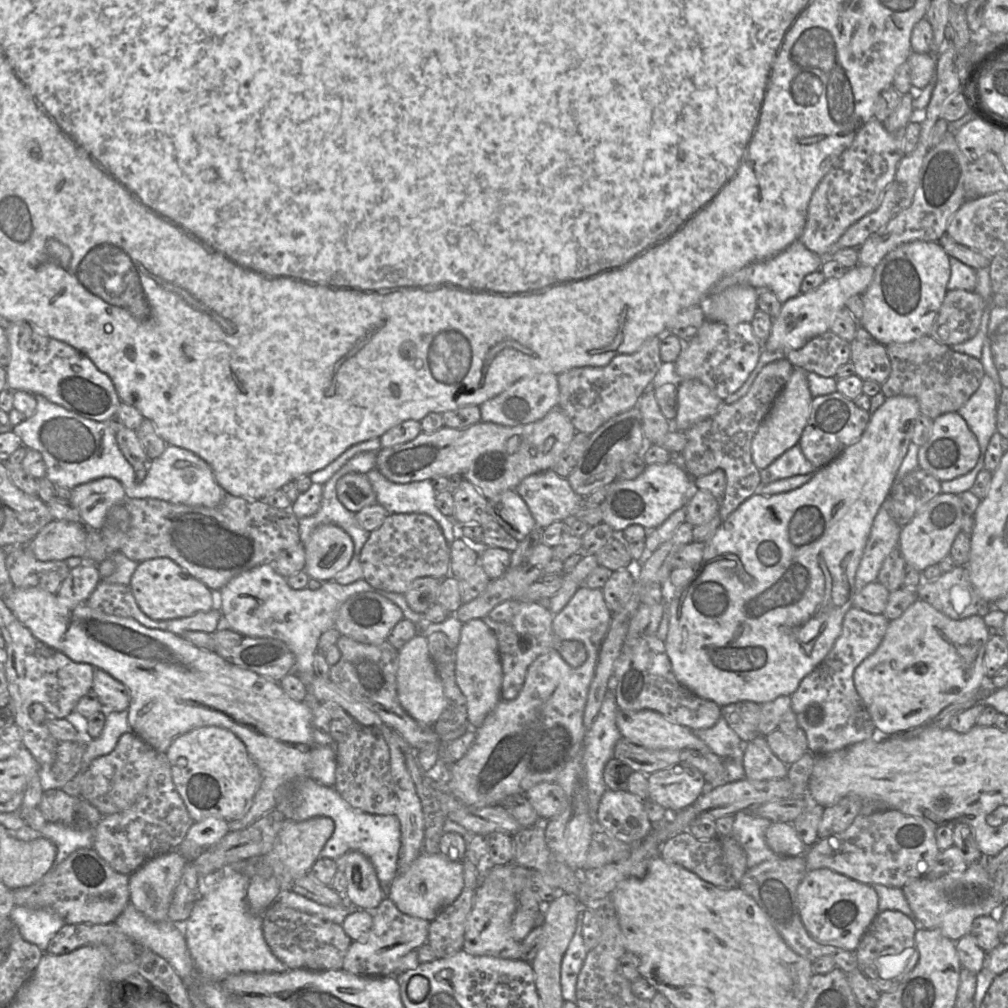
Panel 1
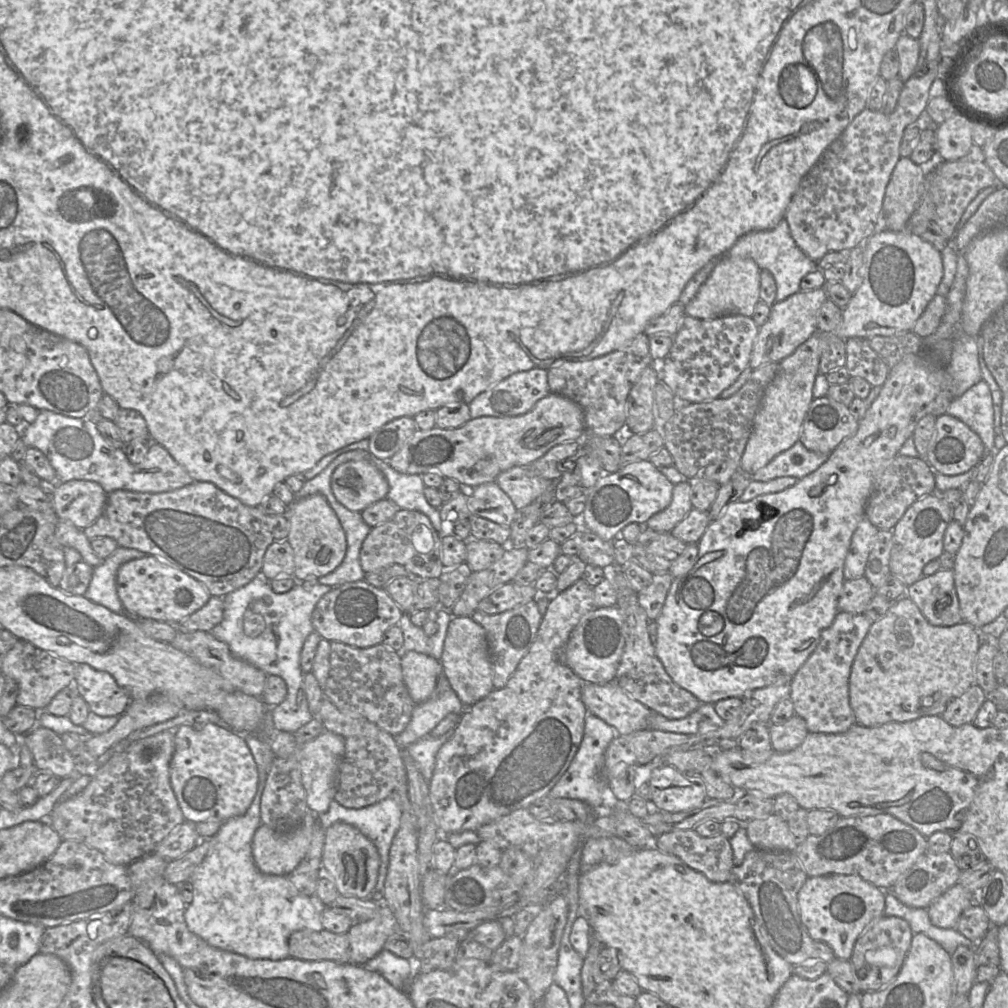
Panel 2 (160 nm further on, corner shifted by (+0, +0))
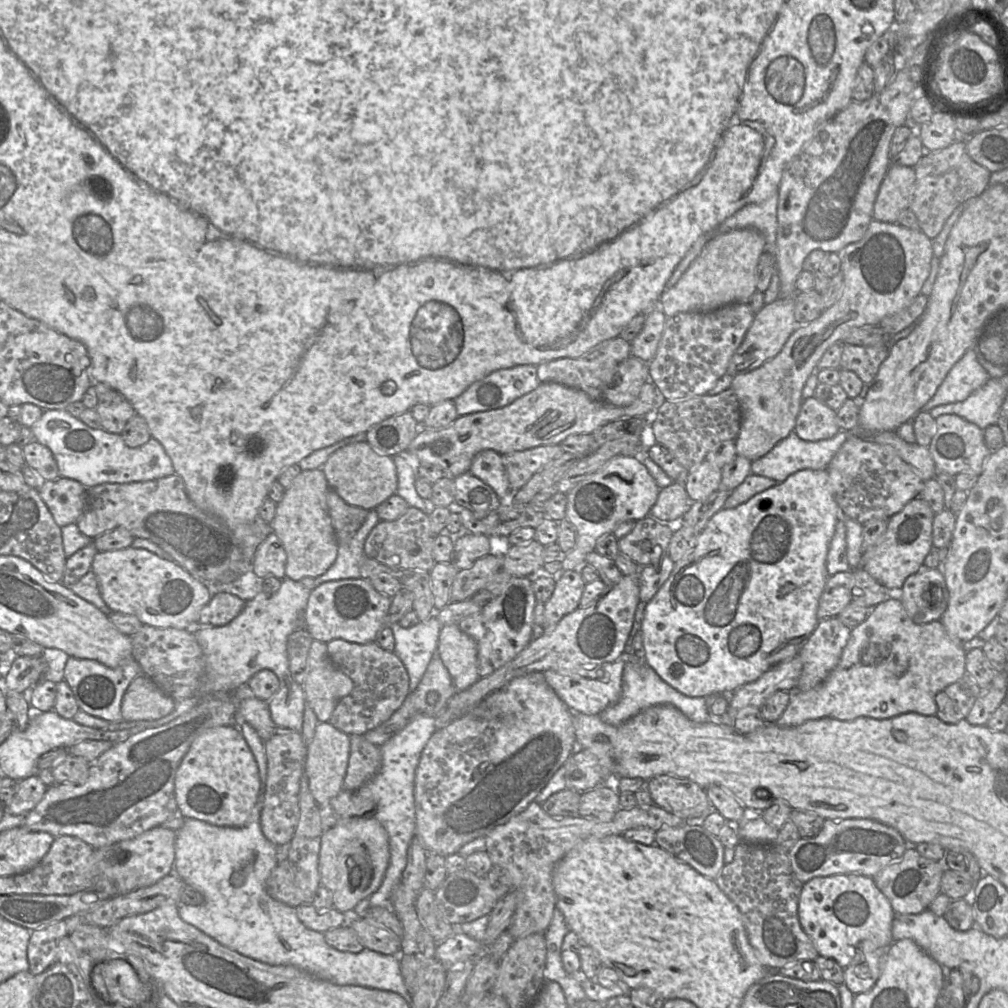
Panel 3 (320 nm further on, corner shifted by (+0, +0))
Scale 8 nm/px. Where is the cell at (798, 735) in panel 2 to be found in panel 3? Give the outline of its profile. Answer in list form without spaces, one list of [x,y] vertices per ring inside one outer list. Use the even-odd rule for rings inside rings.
[[[890,598],[872,608],[865,621],[851,629],[850,638],[839,663],[824,681],[808,691],[791,690],[787,708],[774,723],[786,728],[820,718],[852,721],[858,717],[889,719],[907,712],[936,715],[936,695],[966,673],[966,652],[963,643],[952,638],[939,620],[928,624],[916,624],[908,616],[902,602]]]

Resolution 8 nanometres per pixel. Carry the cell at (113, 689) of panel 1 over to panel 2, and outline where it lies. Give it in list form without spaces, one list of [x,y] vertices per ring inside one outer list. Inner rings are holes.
[[[88,664],[76,665],[74,687],[83,697],[90,711],[100,716],[121,716],[131,697],[108,672],[94,669]]]

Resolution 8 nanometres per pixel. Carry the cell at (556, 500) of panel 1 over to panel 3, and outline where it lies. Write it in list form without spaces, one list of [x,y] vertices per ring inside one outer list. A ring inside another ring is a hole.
[[[482,450],[473,459],[469,472],[489,485],[502,498],[509,498],[512,492],[502,463],[502,454],[494,450]]]

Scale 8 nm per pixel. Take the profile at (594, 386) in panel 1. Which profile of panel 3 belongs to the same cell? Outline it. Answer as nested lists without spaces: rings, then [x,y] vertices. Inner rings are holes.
[[[621,337],[602,341],[579,357],[550,359],[537,365],[537,376],[541,383],[555,382],[585,392],[594,400],[604,400],[604,388],[612,378],[616,367],[631,356],[631,343]]]

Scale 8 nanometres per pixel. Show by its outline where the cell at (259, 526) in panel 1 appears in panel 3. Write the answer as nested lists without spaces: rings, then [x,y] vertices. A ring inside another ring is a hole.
[[[176,473],[159,479],[131,483],[103,483],[87,488],[86,506],[76,522],[80,532],[91,539],[114,530],[124,529],[134,538],[144,538],[158,545],[171,559],[204,584],[229,584],[252,570],[258,546],[273,532],[259,516],[236,528],[228,528],[219,518],[200,510],[189,499],[183,479]]]

